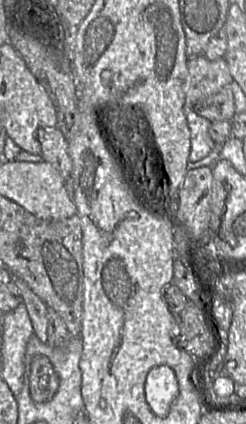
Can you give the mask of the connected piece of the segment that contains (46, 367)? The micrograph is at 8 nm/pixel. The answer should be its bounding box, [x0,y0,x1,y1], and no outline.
[30,355,59,403]

